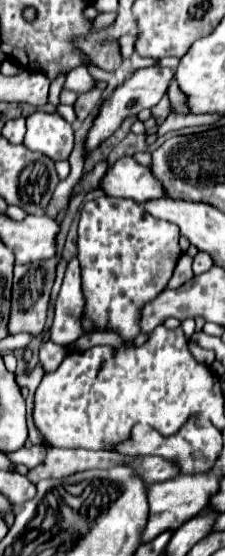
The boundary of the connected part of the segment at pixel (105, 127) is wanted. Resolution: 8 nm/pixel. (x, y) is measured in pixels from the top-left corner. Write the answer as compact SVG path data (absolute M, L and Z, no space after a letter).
M159 67L137 69L123 85L119 85L119 87L115 89L113 95L99 107L99 115L97 115L93 127L91 127L89 135L87 135L87 151L93 151L101 141L105 141L109 135L113 135L113 133L121 127L123 119L135 117L141 109L151 109L151 107L155 107L155 105L161 101L161 97L167 93L167 87L169 87L171 79L173 79L173 69L169 69L169 67L163 67L163 69L159 69Z

